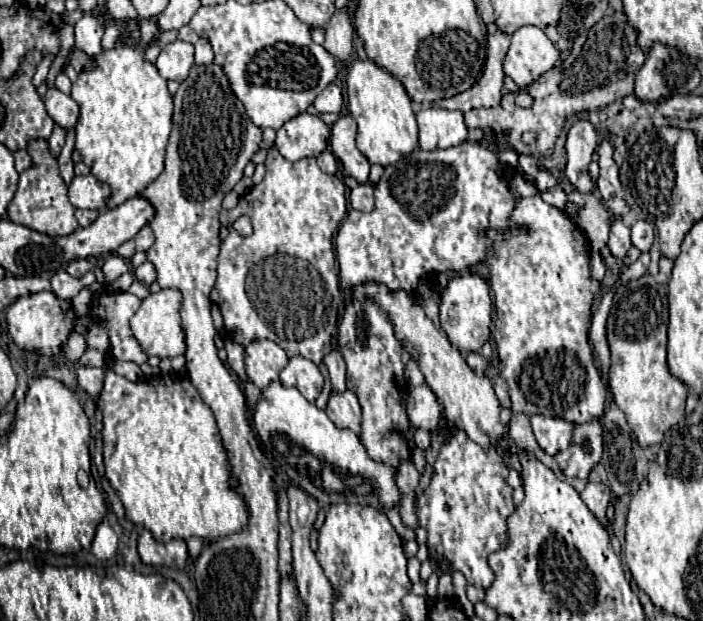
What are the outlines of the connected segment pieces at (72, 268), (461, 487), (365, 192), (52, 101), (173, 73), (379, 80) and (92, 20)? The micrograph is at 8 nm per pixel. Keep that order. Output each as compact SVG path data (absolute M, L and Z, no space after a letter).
M74 259L74 261L70 261L66 271L74 277L82 277L86 271L90 271L90 267L92 267L92 263L88 259Z
M458 429L442 443L442 449L434 463L434 475L430 479L430 485L418 499L418 525L424 527L428 533L430 551L442 555L452 569L460 571L466 577L468 583L480 585L484 589L488 589L494 581L494 571L488 565L488 555L506 545L506 517L510 517L510 513L514 513L516 509L512 501L512 487L506 479L508 467L498 451L492 445L488 449L482 449L462 429Z
M358 185L350 191L350 205L358 211L374 209L374 189L370 185Z
M52 87L48 89L44 103L46 103L48 115L54 119L56 125L60 125L66 131L72 131L76 127L80 117L80 107L70 95L64 95L62 91Z
M184 41L164 45L156 61L160 75L164 79L174 79L178 83L182 83L188 77L192 65L194 65L194 47Z
M358 59L348 73L348 109L358 123L356 145L370 163L378 163L382 167L394 165L416 149L418 125L410 97L400 81L396 81L370 59Z
M84 15L76 25L76 47L88 55L102 55L100 39L104 35L104 23L96 17Z

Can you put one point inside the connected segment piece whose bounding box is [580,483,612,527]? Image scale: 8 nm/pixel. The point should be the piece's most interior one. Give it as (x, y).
(596, 496)

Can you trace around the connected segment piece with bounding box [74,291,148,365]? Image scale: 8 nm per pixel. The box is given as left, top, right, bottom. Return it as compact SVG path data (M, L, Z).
M100 291L94 301L92 301L92 307L90 311L84 315L84 317L78 317L76 319L76 325L74 325L74 331L76 333L84 333L86 329L90 329L92 325L104 321L106 323L106 329L108 329L108 337L110 337L110 355L114 359L120 359L120 361L134 361L134 363L146 363L146 353L142 351L142 347L138 345L138 341L134 339L132 331L130 331L130 317L136 313L136 309L140 307L140 299L136 295L130 295L126 291Z

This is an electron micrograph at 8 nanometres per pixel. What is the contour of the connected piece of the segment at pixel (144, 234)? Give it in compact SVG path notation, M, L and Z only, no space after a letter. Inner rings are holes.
M148 225L142 227L138 231L138 235L134 237L134 241L136 241L136 251L148 251L154 245L154 233L152 233L152 229Z

